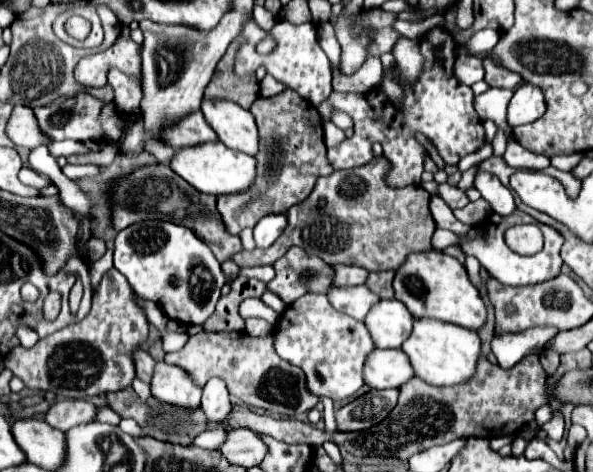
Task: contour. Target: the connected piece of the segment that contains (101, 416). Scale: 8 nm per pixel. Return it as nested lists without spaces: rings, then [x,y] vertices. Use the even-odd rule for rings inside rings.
[[[99,407],[99,413],[97,413],[97,421],[103,421],[103,423],[111,423],[111,425],[119,425],[121,417],[117,413],[113,413],[113,409],[109,407]]]

